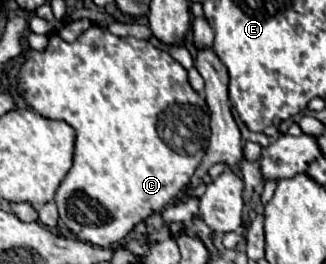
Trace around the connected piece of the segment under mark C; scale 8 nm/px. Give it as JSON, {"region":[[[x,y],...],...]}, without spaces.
{"region":[[[96,24],[74,42],[50,34],[46,50],[24,50],[24,62],[16,80],[16,90],[28,108],[48,120],[62,120],[76,132],[74,164],[58,186],[54,202],[60,220],[82,242],[100,248],[120,244],[138,222],[144,222],[176,200],[178,192],[188,186],[206,152],[210,118],[204,96],[190,88],[182,64],[148,40],[114,36]]]}

